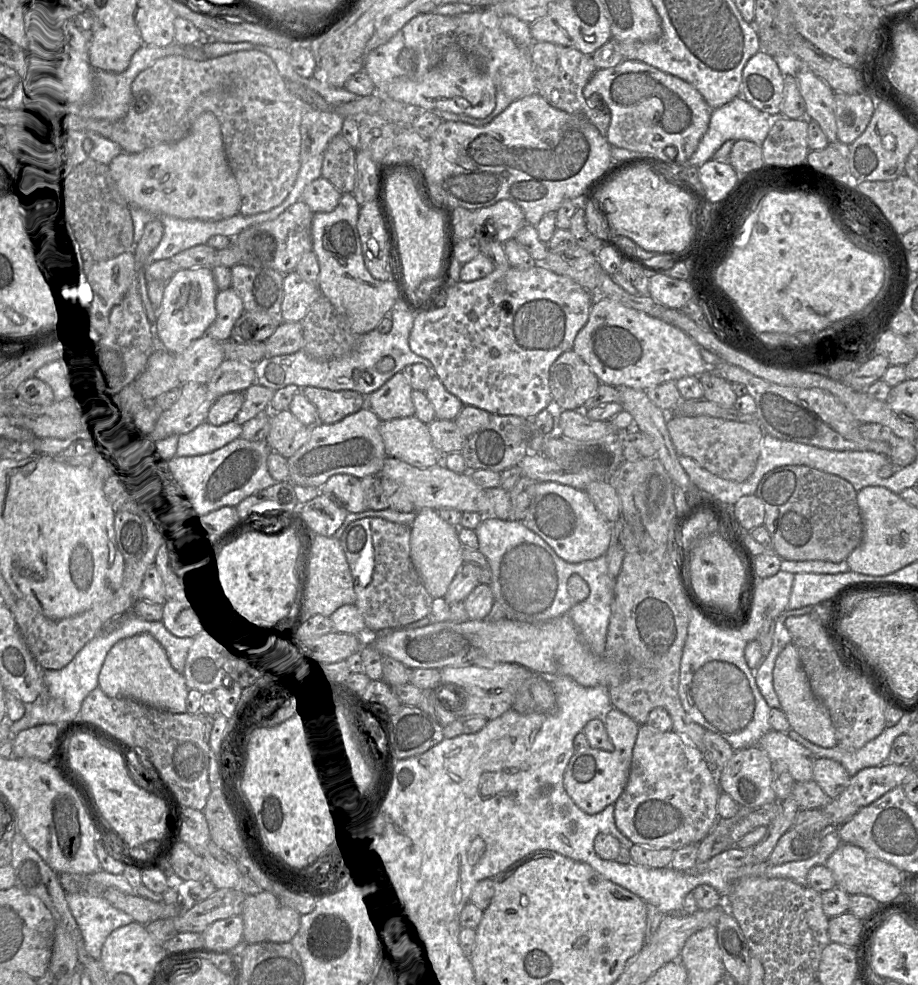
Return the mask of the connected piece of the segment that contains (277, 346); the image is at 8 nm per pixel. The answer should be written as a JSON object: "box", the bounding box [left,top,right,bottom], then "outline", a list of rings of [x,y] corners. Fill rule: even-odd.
{"box":[265,322,304,356],"outline":[[[281,322],[275,332],[265,341],[266,356],[287,355],[304,346],[301,322]]]}

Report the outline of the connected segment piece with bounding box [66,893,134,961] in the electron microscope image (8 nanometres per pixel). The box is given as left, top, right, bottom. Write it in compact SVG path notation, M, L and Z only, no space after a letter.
M66 893L66 900L80 928L85 948L95 960L100 961L102 946L110 933L134 921L100 896Z

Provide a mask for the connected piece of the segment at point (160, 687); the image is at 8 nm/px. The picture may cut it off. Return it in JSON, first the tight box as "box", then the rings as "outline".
{"box":[98,633,188,714],"outline":[[[147,633],[118,641],[107,653],[98,677],[98,687],[111,698],[127,698],[174,714],[186,713],[188,687],[183,675],[173,669],[163,647]]]}

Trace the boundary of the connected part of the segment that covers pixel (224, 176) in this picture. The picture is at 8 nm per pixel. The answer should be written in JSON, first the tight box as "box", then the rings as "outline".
{"box":[108,112,241,221],"outline":[[[212,112],[201,114],[188,134],[178,142],[158,144],[138,153],[122,152],[113,158],[108,167],[127,204],[139,207],[156,217],[168,215],[183,220],[220,221],[236,215],[241,207],[241,194],[225,155],[220,122]]]}

